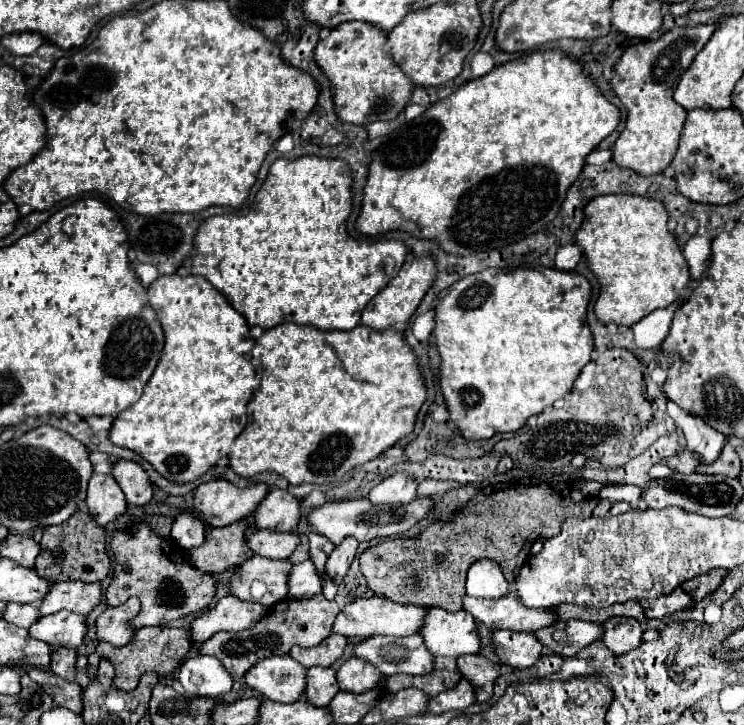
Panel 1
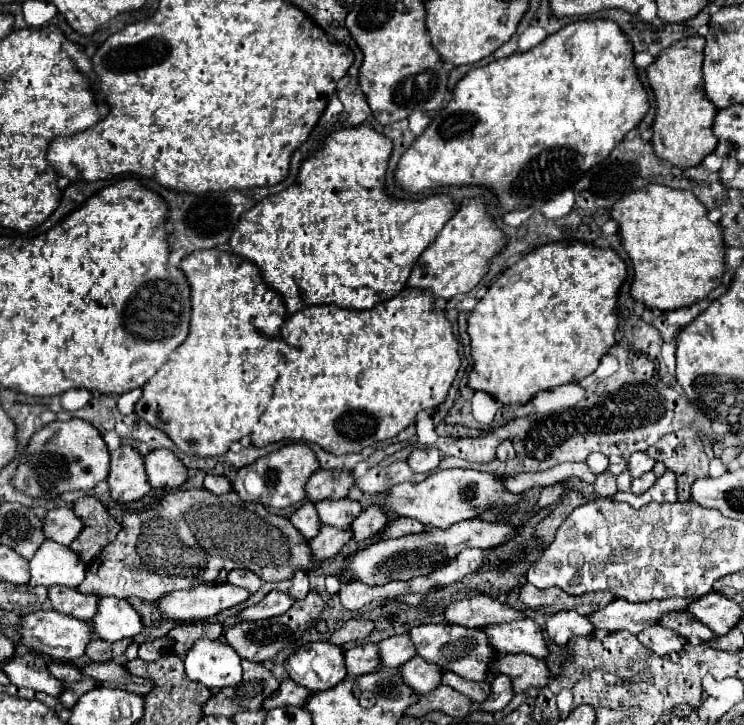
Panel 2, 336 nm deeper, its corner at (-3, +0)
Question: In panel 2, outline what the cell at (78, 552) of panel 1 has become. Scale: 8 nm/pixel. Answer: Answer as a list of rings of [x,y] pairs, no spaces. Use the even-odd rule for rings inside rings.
[[[79,496],[73,502],[73,512],[83,522],[81,534],[69,544],[69,548],[85,562],[93,562],[101,550],[117,538],[121,524],[107,512],[107,508],[95,496]]]

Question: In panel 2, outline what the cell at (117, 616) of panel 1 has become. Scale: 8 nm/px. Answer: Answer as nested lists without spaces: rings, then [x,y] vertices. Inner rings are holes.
[[[199,586],[191,590],[175,590],[157,600],[157,612],[167,620],[195,622],[207,620],[225,608],[231,608],[249,598],[249,592],[239,586]]]

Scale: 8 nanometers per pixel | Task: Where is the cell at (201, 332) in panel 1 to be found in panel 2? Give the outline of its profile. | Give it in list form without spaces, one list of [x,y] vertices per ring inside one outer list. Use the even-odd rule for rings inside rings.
[[[227,250],[193,252],[185,256],[177,268],[185,272],[191,288],[189,336],[171,352],[153,380],[143,386],[143,396],[135,404],[135,414],[153,428],[165,432],[179,452],[187,456],[221,456],[233,442],[251,434],[251,426],[265,412],[273,396],[273,384],[283,362],[279,352],[279,326],[287,310],[281,296],[263,282],[259,268]]]

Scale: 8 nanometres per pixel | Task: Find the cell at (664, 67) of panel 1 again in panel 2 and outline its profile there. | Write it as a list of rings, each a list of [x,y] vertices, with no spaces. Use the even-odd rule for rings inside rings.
[[[703,36],[683,38],[669,48],[665,48],[655,62],[647,68],[647,80],[655,94],[657,114],[651,124],[651,146],[657,158],[671,162],[679,168],[697,166],[707,154],[717,146],[717,140],[711,132],[711,122],[715,116],[715,106],[703,96]],[[663,140],[663,150],[661,142]]]

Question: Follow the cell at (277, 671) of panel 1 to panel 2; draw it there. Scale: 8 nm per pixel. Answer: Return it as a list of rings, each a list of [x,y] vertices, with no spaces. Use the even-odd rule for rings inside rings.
[[[307,642],[299,652],[287,658],[285,670],[295,684],[301,684],[311,692],[329,690],[347,676],[343,648],[329,642]]]

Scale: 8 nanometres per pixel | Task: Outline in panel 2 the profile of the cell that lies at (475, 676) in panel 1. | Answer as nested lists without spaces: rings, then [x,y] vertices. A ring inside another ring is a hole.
[[[529,654],[499,656],[491,660],[489,670],[493,674],[505,674],[511,678],[515,692],[525,692],[529,686],[545,686],[549,682],[549,670],[545,660]]]

